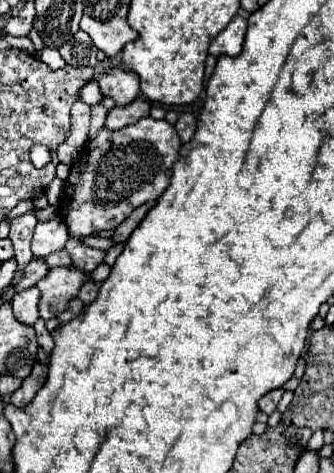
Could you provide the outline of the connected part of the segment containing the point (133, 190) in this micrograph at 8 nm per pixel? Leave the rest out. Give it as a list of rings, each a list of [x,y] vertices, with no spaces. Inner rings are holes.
[[[144,117],[120,131],[100,129],[100,133],[86,143],[82,163],[78,163],[78,169],[70,171],[68,185],[64,185],[60,213],[70,235],[84,237],[94,231],[114,229],[136,207],[158,199],[170,183],[180,145],[182,141],[174,125],[152,117]]]

